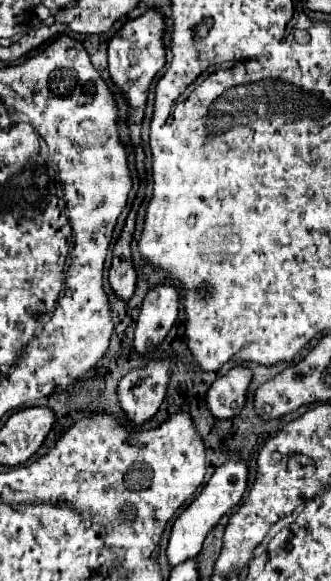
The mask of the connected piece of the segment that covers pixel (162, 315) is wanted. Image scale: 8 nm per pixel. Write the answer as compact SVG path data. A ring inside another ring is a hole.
M160 283L146 293L134 337L134 349L140 355L150 353L164 341L178 319L178 305L178 289L172 285Z

